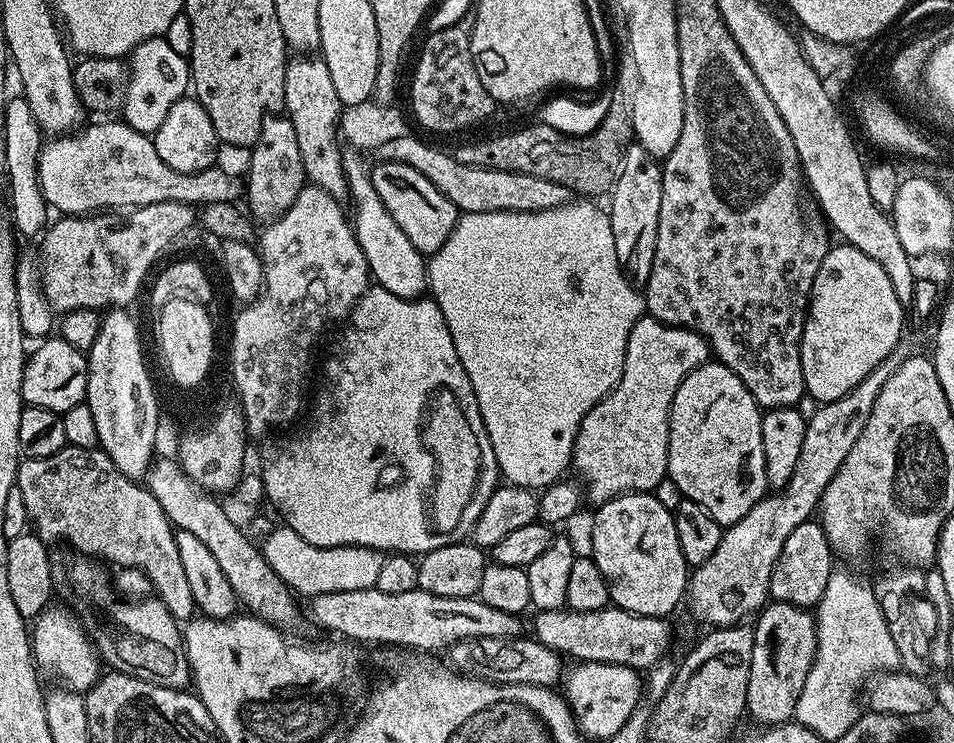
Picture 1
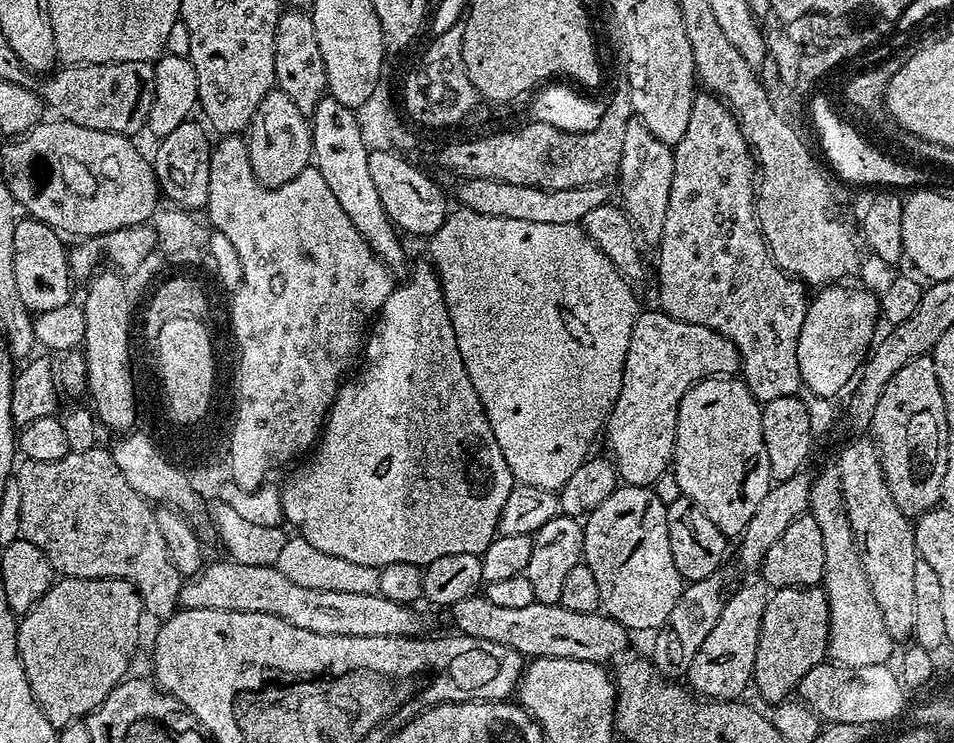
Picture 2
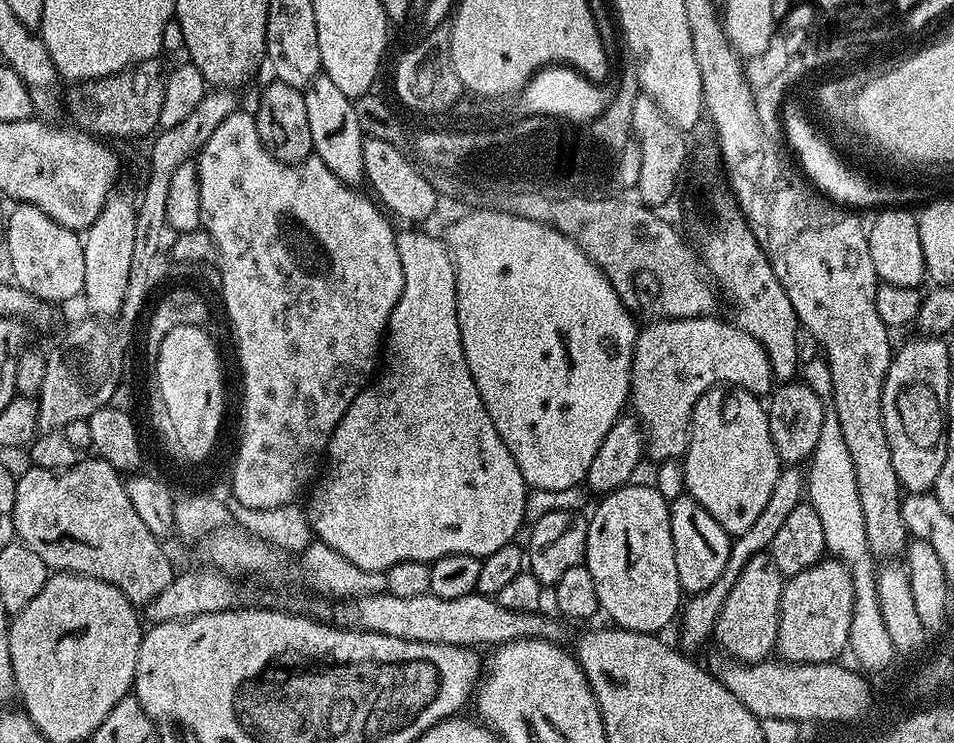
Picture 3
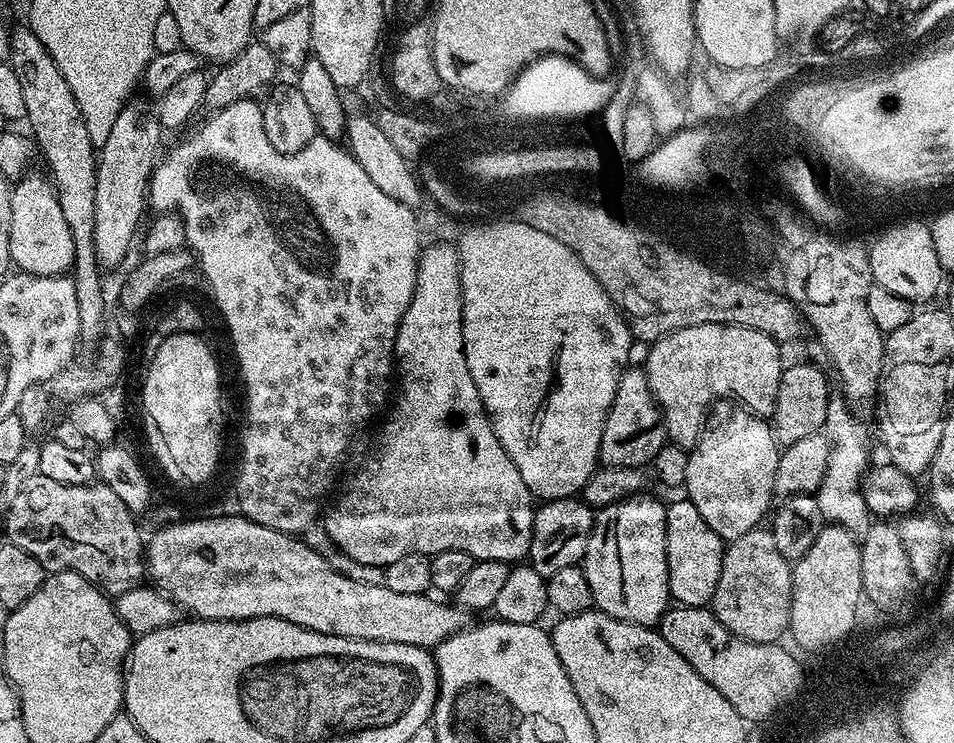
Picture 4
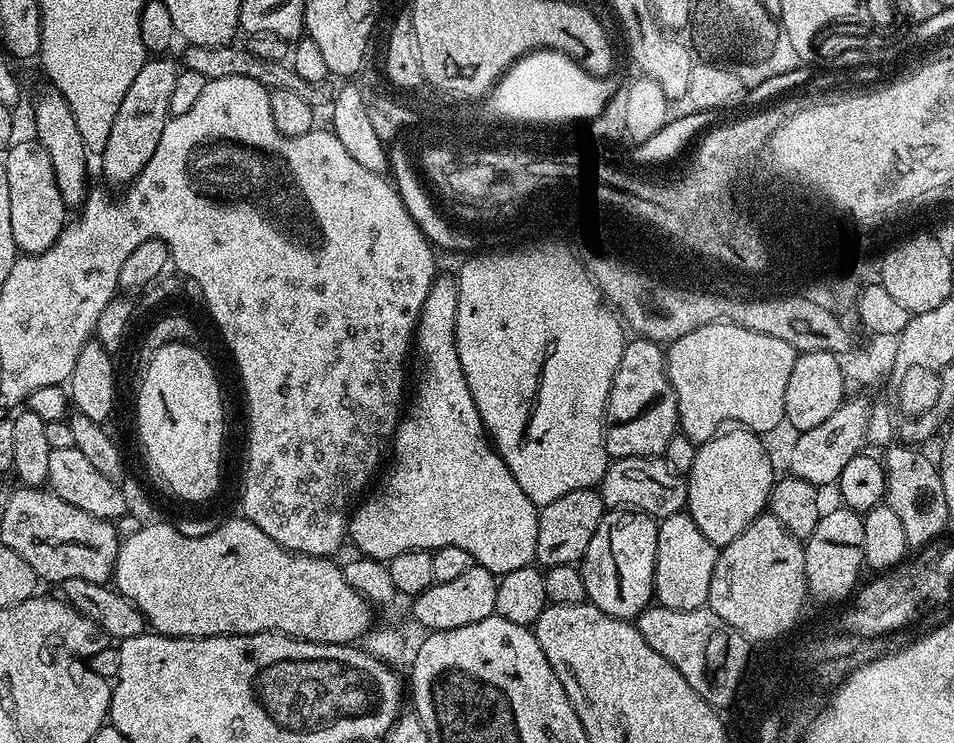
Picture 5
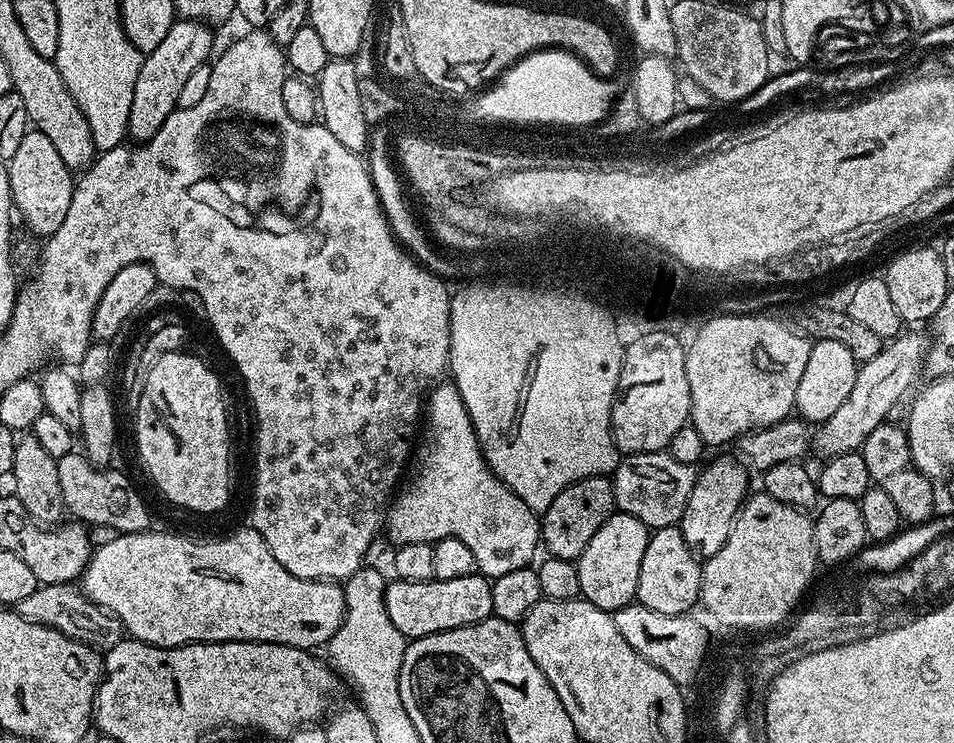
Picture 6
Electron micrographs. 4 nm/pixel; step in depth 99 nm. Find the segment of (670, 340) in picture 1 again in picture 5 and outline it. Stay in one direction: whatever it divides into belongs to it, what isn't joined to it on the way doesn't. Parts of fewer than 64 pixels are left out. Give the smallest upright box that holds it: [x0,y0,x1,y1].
[666,322,797,446]

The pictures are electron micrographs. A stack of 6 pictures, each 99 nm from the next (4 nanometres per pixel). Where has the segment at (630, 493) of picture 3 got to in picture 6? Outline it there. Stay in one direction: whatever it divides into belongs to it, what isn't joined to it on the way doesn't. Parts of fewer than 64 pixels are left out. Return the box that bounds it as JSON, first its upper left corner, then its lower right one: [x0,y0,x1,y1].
[575,510,650,613]

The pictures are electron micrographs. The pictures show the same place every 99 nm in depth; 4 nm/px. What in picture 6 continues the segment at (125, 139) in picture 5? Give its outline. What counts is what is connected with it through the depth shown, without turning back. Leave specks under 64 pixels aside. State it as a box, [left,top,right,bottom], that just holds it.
[128,19,213,141]

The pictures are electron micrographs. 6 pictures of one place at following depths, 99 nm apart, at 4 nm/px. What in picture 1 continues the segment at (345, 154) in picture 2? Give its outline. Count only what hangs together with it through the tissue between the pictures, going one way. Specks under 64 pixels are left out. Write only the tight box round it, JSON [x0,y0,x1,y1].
[342,155,428,300]

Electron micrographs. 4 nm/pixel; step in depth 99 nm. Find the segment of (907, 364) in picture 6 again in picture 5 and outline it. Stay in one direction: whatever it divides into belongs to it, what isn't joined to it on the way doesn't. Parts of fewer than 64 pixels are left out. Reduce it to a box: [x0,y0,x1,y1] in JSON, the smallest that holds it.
[787,398,869,486]

